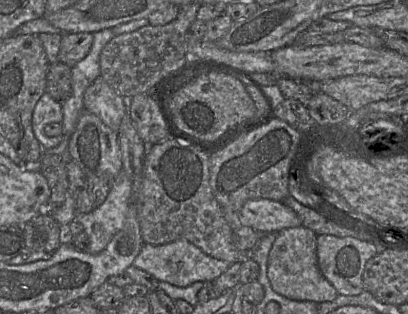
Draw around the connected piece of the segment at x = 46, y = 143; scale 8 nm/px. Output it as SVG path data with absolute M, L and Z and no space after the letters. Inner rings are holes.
M47 92L40 97L32 113L32 129L35 138L43 150L48 150L61 143L63 136L47 137L44 127L49 123L61 123L63 118L61 103L54 100Z

